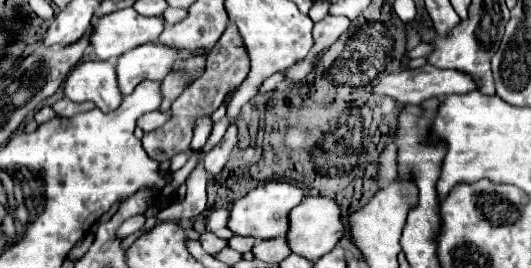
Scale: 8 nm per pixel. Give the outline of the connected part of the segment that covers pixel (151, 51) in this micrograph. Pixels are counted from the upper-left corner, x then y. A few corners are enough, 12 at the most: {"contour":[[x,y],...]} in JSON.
{"contour":[[144,44],[116,66],[126,96],[142,80],[166,78],[170,66],[202,50]]}

